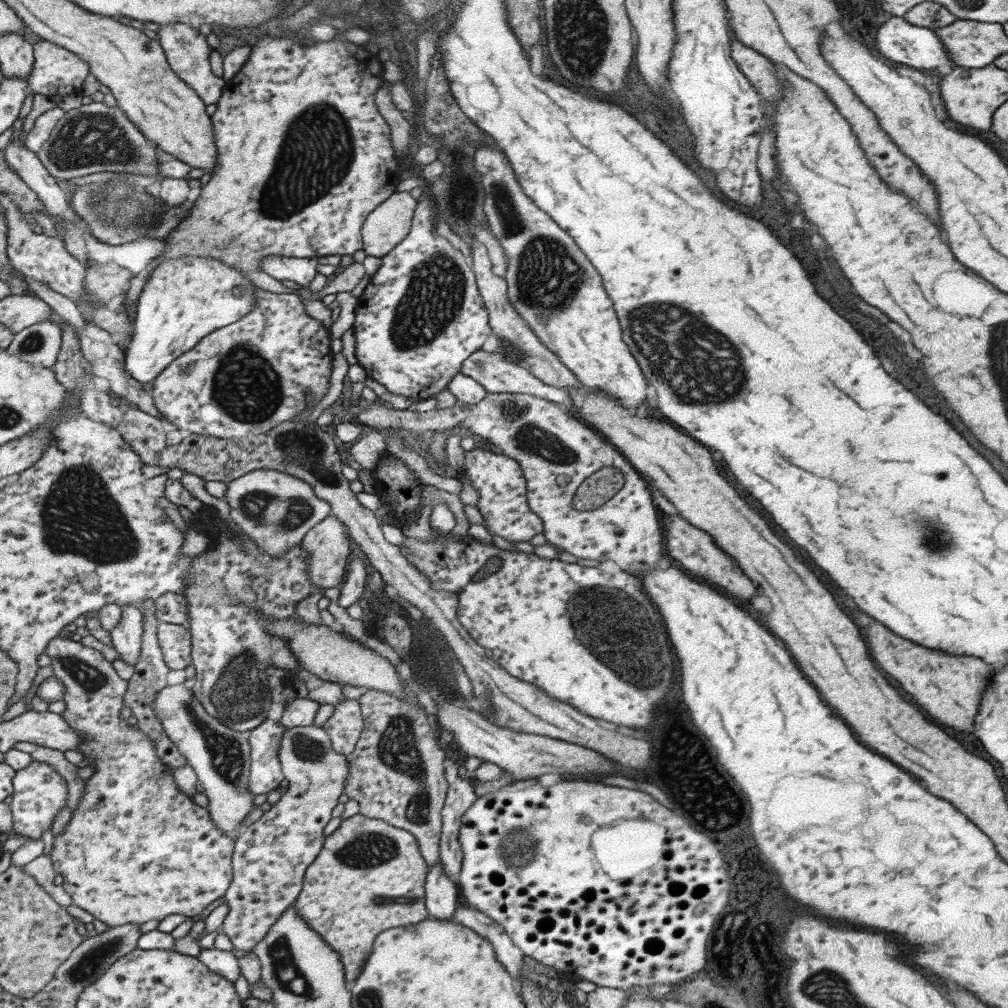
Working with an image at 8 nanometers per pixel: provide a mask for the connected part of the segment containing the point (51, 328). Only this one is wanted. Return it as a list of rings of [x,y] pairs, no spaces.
[[[45,319],[22,328],[13,335],[5,350],[7,355],[16,356],[31,366],[51,368],[61,346],[63,323],[65,322],[60,321],[55,324]]]

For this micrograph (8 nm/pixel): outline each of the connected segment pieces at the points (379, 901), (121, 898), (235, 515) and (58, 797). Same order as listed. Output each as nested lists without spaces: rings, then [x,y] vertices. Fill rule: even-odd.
[[[354,814],[342,820],[337,829],[324,838],[322,848],[304,871],[301,891],[293,907],[299,917],[307,923],[338,955],[345,982],[357,979],[361,973],[367,954],[371,952],[373,938],[395,926],[415,924],[427,919],[424,906],[425,874],[429,868],[425,865],[418,850],[415,838],[405,830],[395,828],[385,821]],[[385,898],[405,898],[403,902],[383,902]]]
[[[58,636],[49,641],[45,646],[45,654],[51,658],[50,666],[53,674],[64,686],[64,693],[61,700],[65,702],[65,709],[61,711],[63,720],[69,728],[72,728],[81,736],[81,743],[76,746],[79,752],[83,752],[83,758],[91,758],[93,775],[85,780],[85,789],[77,802],[77,807],[70,814],[69,823],[61,830],[61,834],[54,836],[51,844],[50,859],[52,870],[63,877],[62,888],[71,897],[76,907],[89,913],[93,918],[103,922],[108,928],[124,924],[138,924],[143,926],[150,920],[160,921],[167,915],[179,914],[187,918],[199,915],[208,904],[225,895],[227,887],[232,879],[232,867],[230,866],[232,847],[234,839],[228,838],[221,830],[215,827],[215,823],[209,817],[206,808],[193,803],[190,797],[181,793],[171,777],[172,770],[165,766],[159,757],[155,755],[153,743],[147,735],[141,733],[135,725],[129,726],[125,719],[121,719],[119,712],[123,707],[123,696],[126,690],[126,680],[122,680],[117,672],[111,667],[111,663],[105,660],[103,655],[92,648],[83,646],[80,642],[72,641]]]
[[[253,470],[226,483],[222,499],[229,506],[229,518],[251,544],[263,554],[277,558],[291,546],[299,544],[303,535],[329,514],[329,502],[313,495],[312,489],[299,478],[275,470]]]
[[[32,760],[25,768],[14,772],[12,778],[11,829],[15,835],[39,839],[45,829],[51,828],[53,818],[64,807],[67,799],[65,780],[44,762]]]

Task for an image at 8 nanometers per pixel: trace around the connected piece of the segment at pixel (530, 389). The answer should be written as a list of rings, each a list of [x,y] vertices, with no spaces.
[[[477,350],[475,353],[469,355],[461,364],[460,373],[464,374],[464,376],[469,376],[474,382],[483,386],[486,393],[527,394],[557,403],[559,406],[565,408],[569,414],[576,415],[573,410],[573,404],[571,404],[571,398],[567,397],[567,394],[563,390],[548,386],[533,377],[531,372],[525,370],[525,368],[520,368],[514,362],[507,362],[499,350],[496,352]]]

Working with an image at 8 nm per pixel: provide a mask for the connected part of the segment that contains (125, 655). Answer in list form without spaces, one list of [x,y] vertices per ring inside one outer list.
[[[139,605],[121,606],[121,618],[109,632],[111,644],[118,659],[127,666],[134,666],[141,650],[142,622]]]

